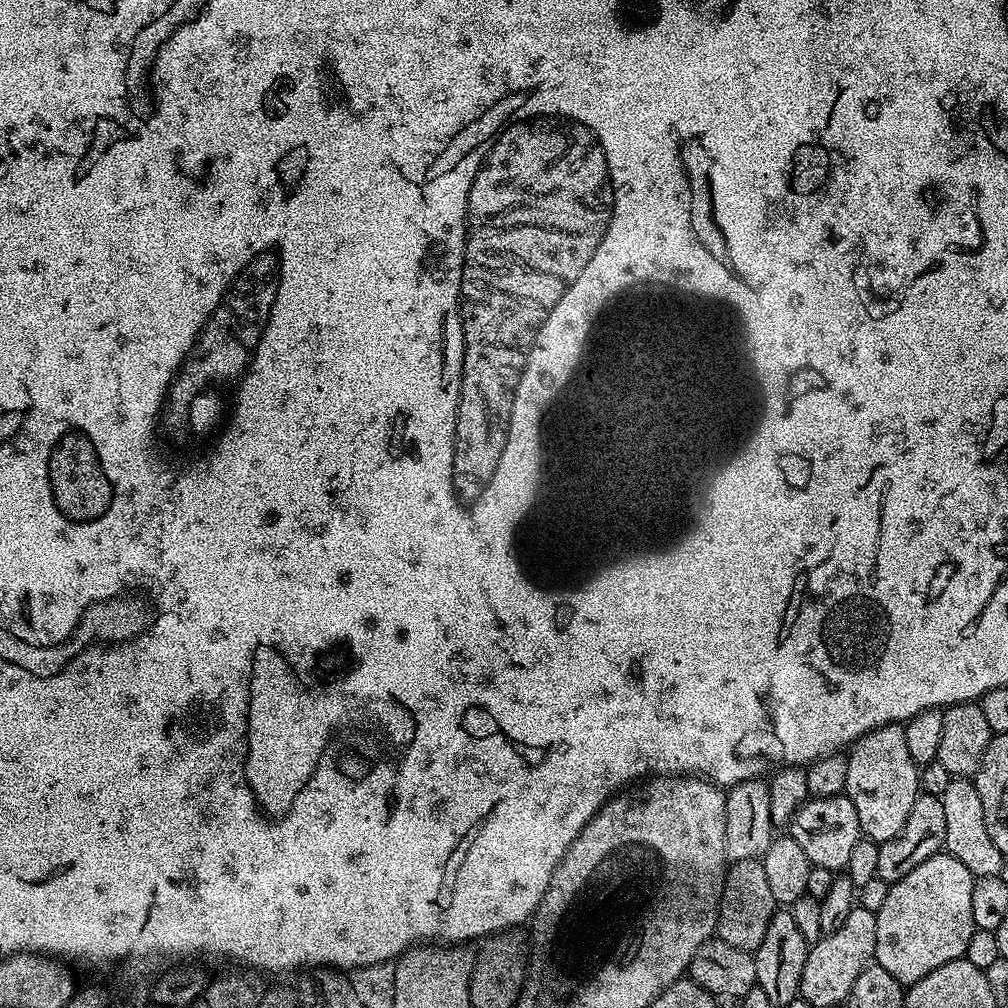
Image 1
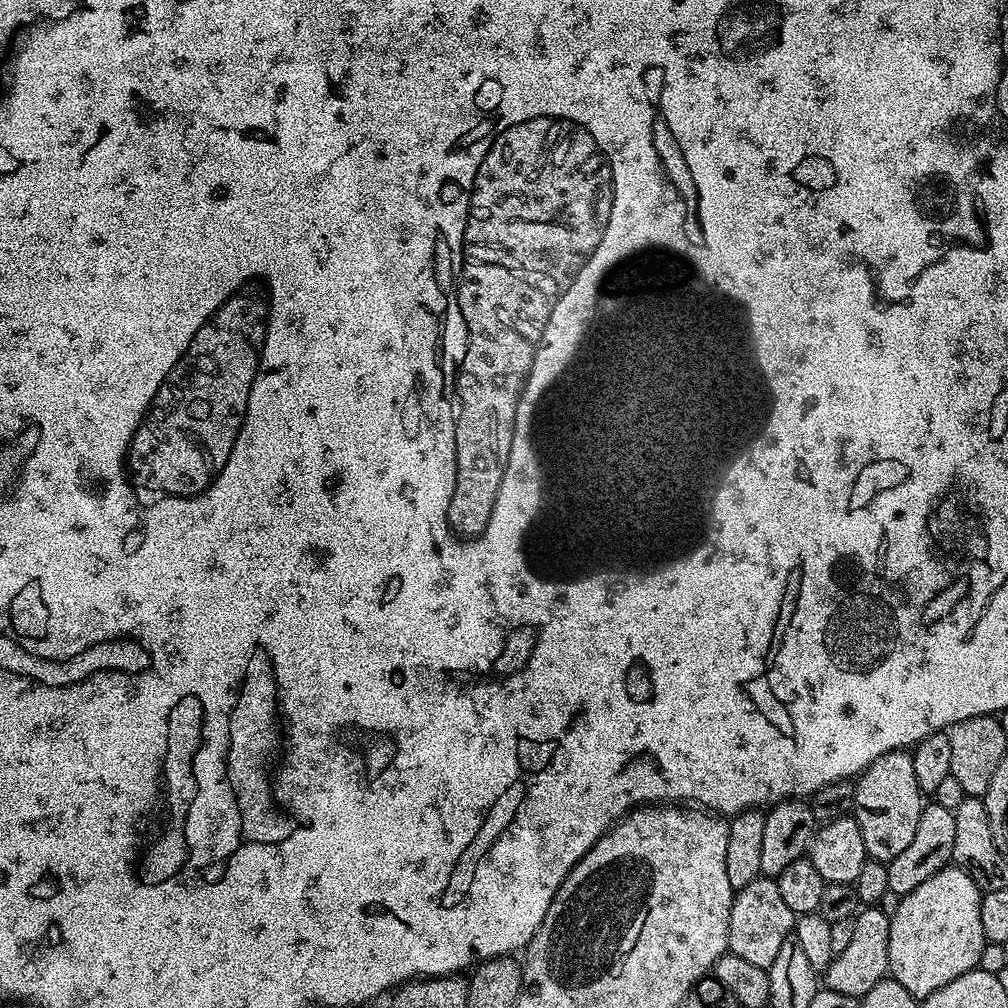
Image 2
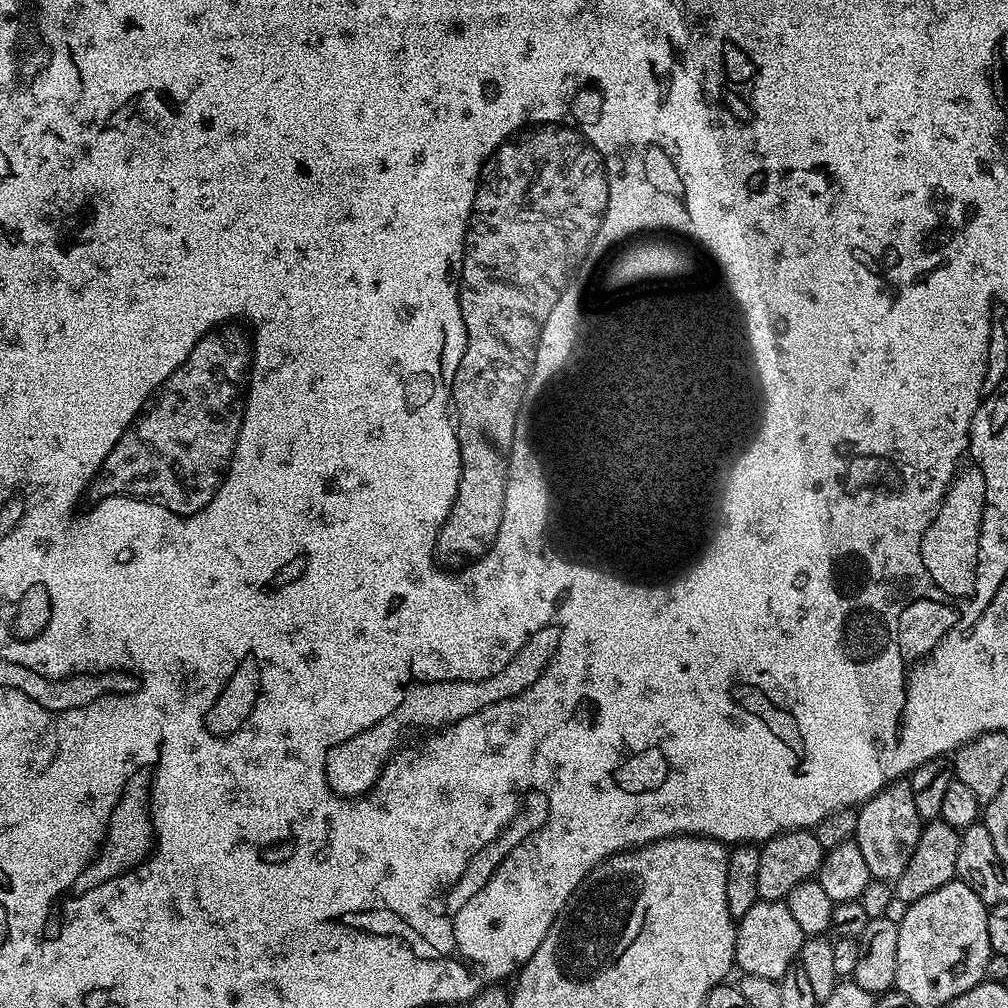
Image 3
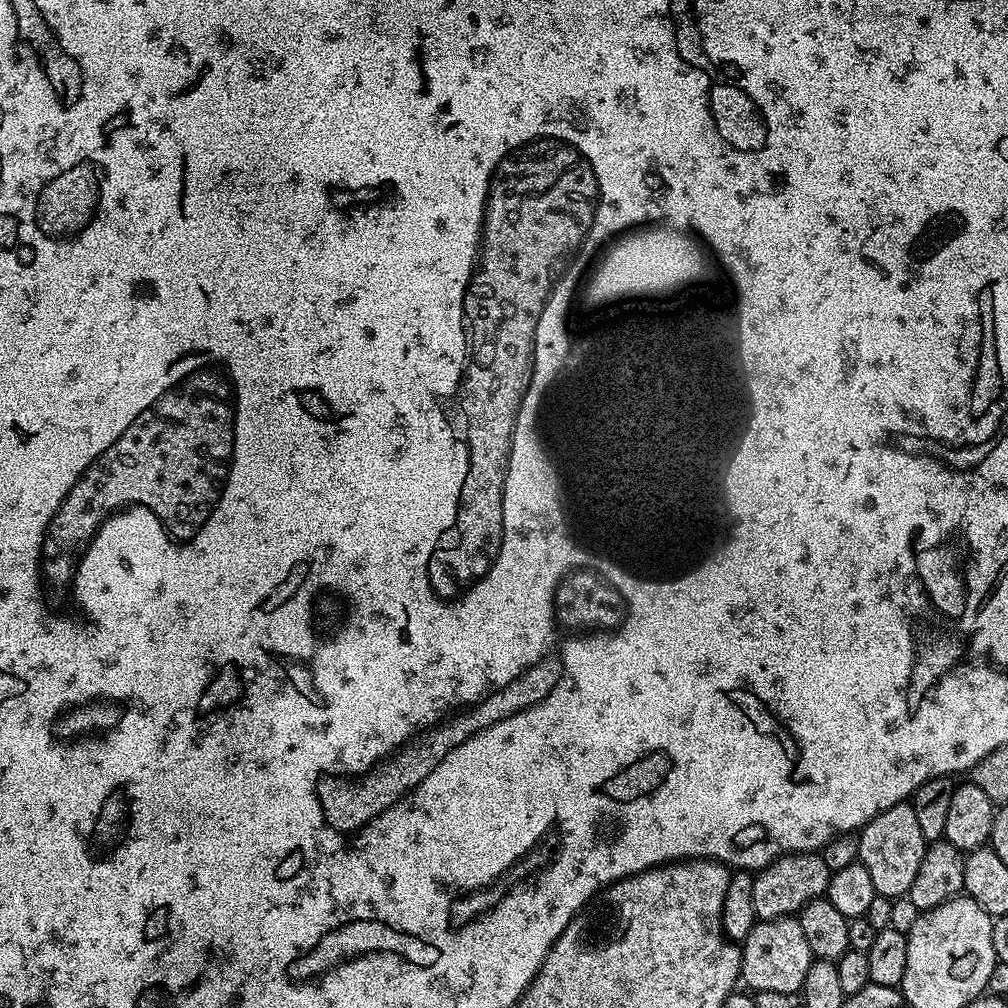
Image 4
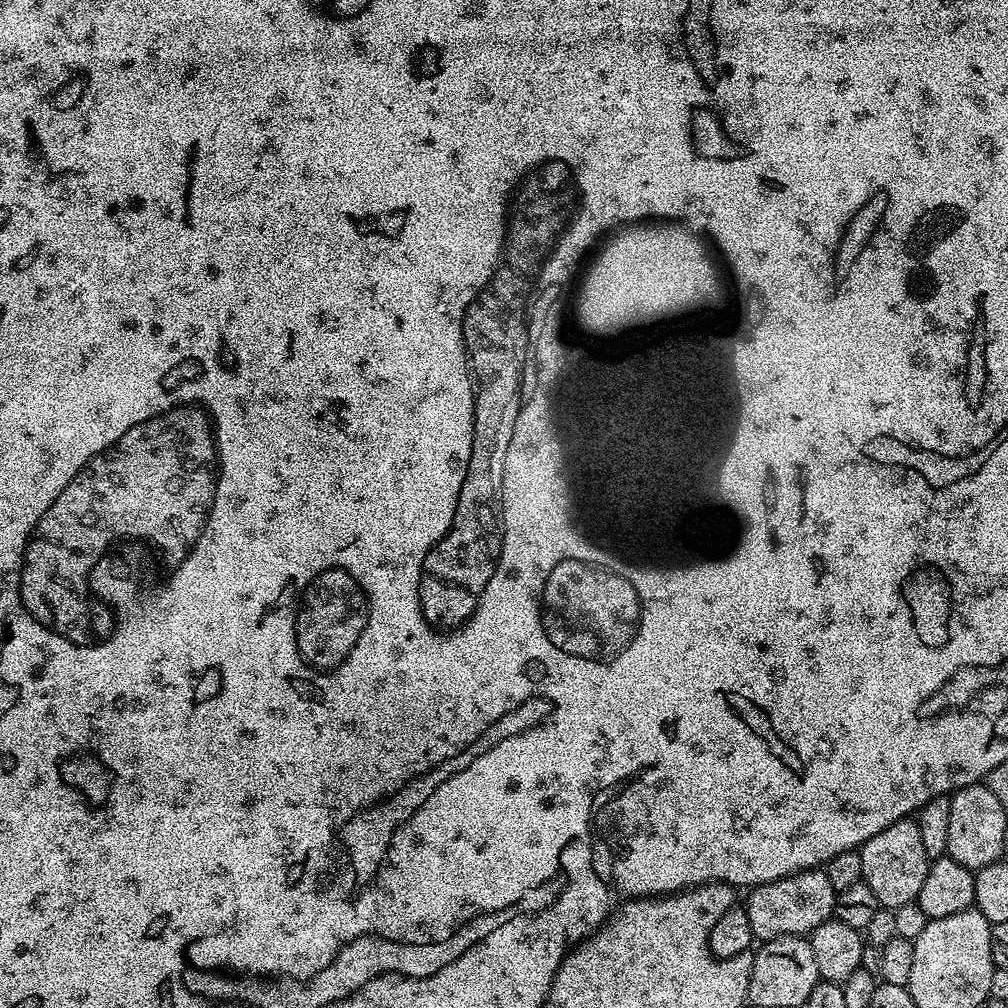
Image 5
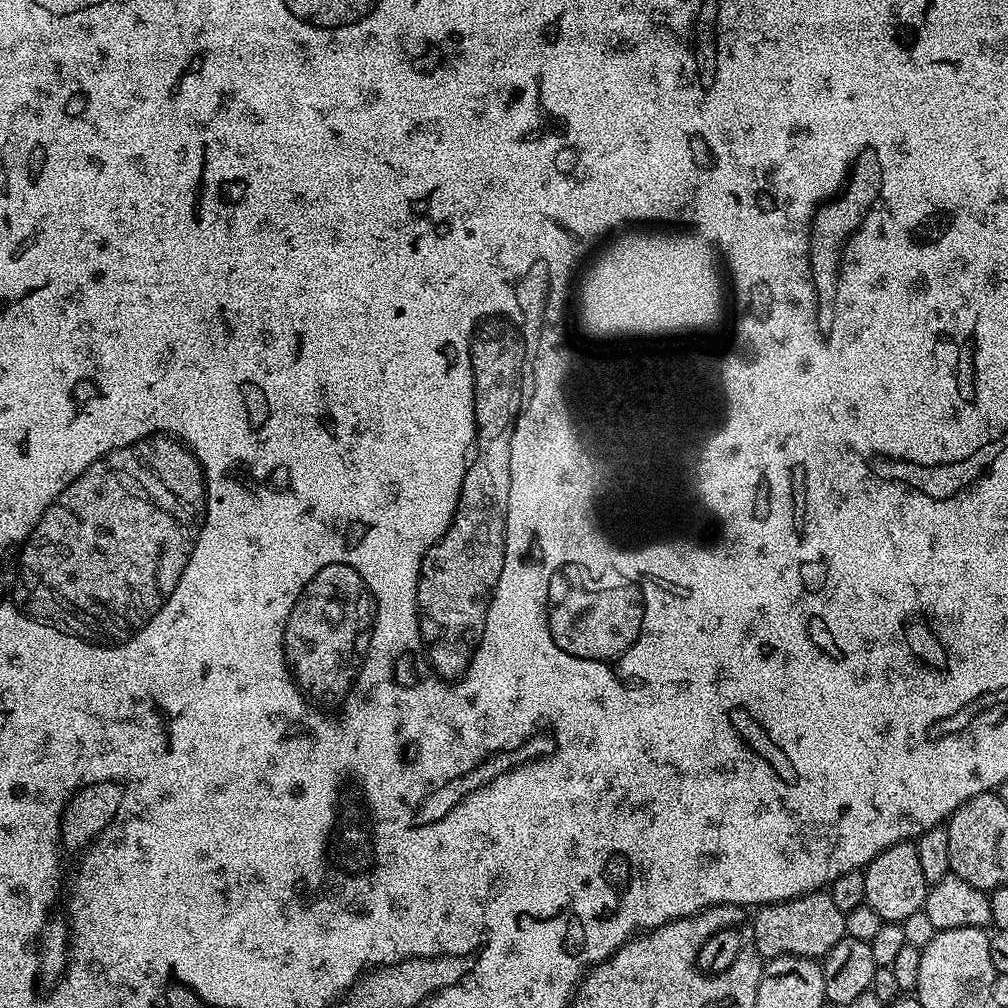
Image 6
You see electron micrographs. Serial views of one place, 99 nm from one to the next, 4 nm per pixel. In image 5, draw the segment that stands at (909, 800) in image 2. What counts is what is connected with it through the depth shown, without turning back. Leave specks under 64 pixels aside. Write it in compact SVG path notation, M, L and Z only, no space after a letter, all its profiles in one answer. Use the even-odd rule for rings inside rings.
M905 818L886 826L882 834L874 834L858 851L862 858L862 883L874 890L874 898L878 898L881 908L895 910L916 902L922 882L926 882L930 857L922 846L922 830L915 819Z

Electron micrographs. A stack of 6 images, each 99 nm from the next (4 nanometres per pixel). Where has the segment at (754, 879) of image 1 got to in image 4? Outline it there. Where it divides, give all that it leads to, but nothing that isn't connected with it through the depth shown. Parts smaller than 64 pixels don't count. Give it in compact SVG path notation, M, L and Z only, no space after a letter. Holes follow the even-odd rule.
M783 916L777 920L762 920L750 930L740 950L740 980L752 987L753 993L773 992L795 997L806 982L806 970L813 962L810 942L802 934L799 919Z

